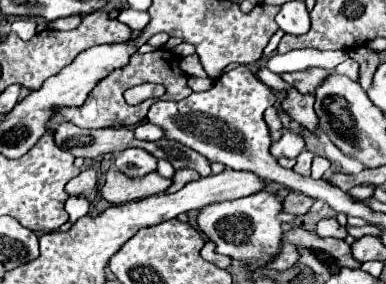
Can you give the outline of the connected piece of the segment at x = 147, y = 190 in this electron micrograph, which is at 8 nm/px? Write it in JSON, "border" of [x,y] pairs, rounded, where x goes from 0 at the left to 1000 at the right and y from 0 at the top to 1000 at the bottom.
{"border":[[[290,585],[275,606],[275,634],[254,676],[285,718],[321,718],[321,711],[347,711],[347,704],[368,704],[378,690],[430,676],[440,648],[446,648],[446,634],[415,627],[409,606],[383,613],[373,627],[332,627]]]}

